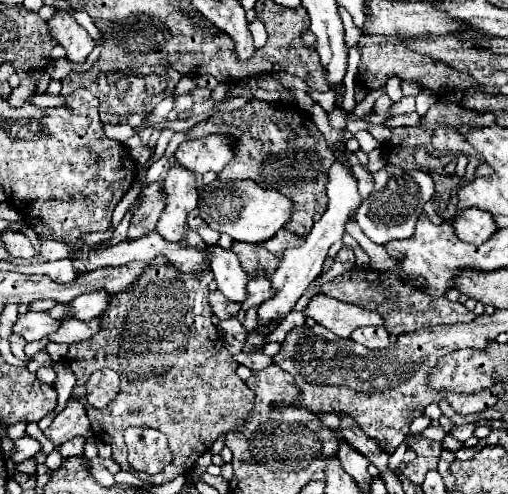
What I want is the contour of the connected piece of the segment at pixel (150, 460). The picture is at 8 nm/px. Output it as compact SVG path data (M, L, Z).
M127 428L125 444L129 450L129 464L135 470L159 472L173 458L167 438L153 428Z

